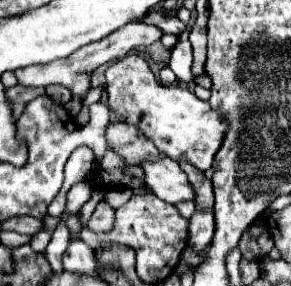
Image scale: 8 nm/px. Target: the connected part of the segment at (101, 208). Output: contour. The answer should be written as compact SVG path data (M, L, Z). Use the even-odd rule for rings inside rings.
M101 200L97 204L97 208L95 208L95 212L93 212L93 216L91 216L87 226L93 232L107 232L107 230L113 228L113 218L115 218L115 210L105 200Z

